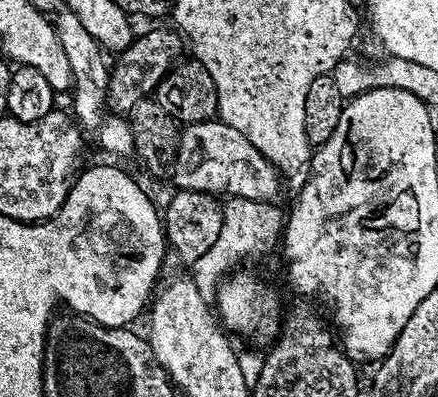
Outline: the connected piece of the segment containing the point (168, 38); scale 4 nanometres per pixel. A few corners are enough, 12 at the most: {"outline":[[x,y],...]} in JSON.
{"outline":[[147,30],[118,51],[107,108],[130,115],[137,100],[185,54],[178,30]]}

